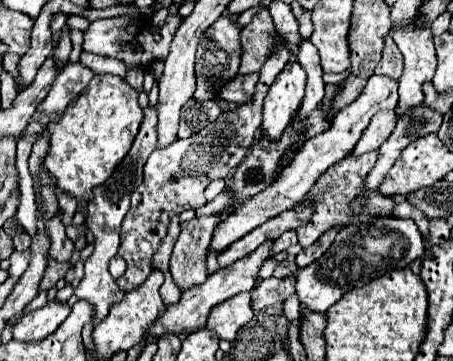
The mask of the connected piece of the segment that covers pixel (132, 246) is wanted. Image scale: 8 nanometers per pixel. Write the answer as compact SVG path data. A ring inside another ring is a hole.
M278 34L280 40L274 42L272 54L266 58L266 62L260 68L258 84L254 98L246 104L240 104L232 110L226 110L218 116L218 122L210 122L204 130L198 134L186 138L186 140L176 140L172 146L166 146L164 150L154 150L152 156L148 158L144 166L144 182L140 188L132 192L132 206L122 222L122 234L120 234L120 250L118 254L126 260L128 270L122 274L122 278L116 280L116 284L128 292L140 286L152 272L150 260L152 252L156 252L156 246L160 244L160 238L164 238L164 230L168 226L168 218L172 214L180 214L186 208L200 208L206 204L204 190L206 186L216 180L216 178L226 178L232 168L236 168L250 144L256 138L256 132L260 130L262 122L262 100L268 94L270 84L274 78L280 74L280 70L286 66L286 62L292 58L292 52L288 50L286 40Z

